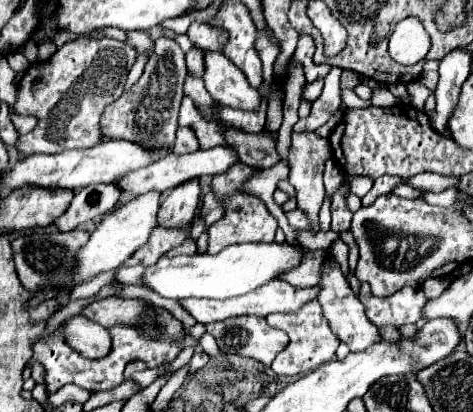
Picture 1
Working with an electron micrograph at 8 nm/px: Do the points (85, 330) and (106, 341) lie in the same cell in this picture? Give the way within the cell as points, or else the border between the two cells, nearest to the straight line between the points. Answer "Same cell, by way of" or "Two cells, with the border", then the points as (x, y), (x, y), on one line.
Same cell, by way of (96, 336)

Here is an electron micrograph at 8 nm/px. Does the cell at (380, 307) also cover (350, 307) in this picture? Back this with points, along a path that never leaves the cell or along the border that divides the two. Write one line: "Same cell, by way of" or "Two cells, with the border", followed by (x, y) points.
Two cells, with the border (358, 295), (360, 302), (364, 305), (365, 313), (368, 317), (369, 323), (375, 324), (379, 329)

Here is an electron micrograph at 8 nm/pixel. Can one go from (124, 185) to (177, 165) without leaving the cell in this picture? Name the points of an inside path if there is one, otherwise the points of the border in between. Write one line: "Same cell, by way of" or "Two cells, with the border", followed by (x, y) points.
Same cell, by way of (139, 185)

